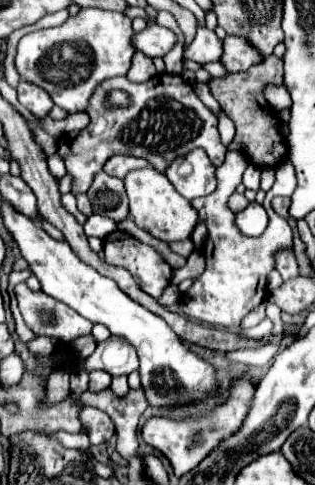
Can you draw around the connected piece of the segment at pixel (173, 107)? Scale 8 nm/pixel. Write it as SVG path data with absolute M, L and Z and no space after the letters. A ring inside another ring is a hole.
M161 73L143 83L133 83L127 77L115 77L101 83L87 107L91 125L79 133L67 133L59 137L59 155L67 165L67 173L73 175L71 193L79 195L91 187L95 173L99 173L105 161L113 155L135 155L147 159L157 171L165 171L175 157L201 147L211 163L219 167L225 161L227 149L221 145L217 131L217 117L195 95L193 87L181 79L181 75ZM111 89L123 89L129 93L129 107L109 107L105 97Z

